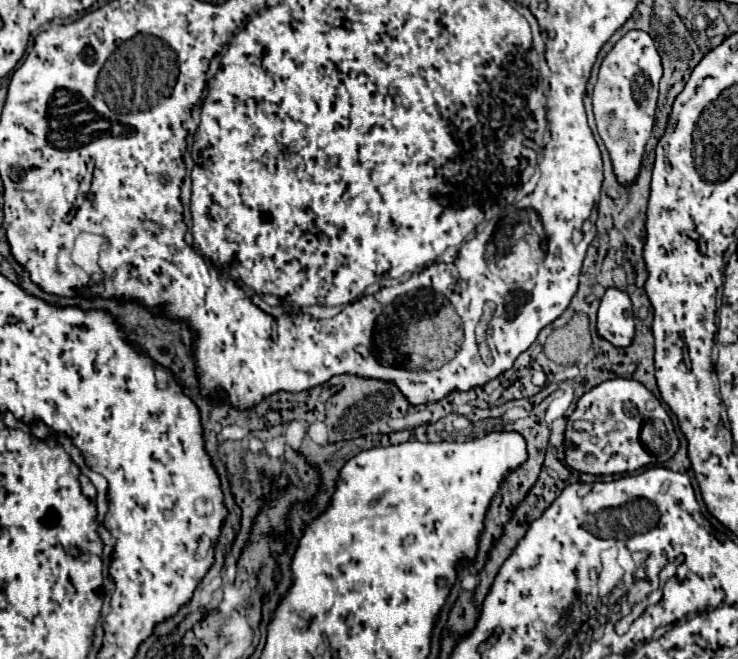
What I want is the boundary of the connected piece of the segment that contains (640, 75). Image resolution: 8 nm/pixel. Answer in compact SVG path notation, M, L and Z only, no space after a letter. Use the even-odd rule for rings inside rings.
M630 30L622 36L616 46L600 64L598 82L594 86L594 116L598 134L604 140L606 150L614 166L616 180L622 186L630 186L638 180L644 146L654 126L654 112L658 100L658 82L662 78L660 54L654 40L642 30Z

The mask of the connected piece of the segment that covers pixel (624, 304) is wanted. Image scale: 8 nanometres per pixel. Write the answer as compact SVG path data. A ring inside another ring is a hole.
M608 288L602 296L596 322L598 336L610 344L632 344L634 312L630 296L620 288Z

